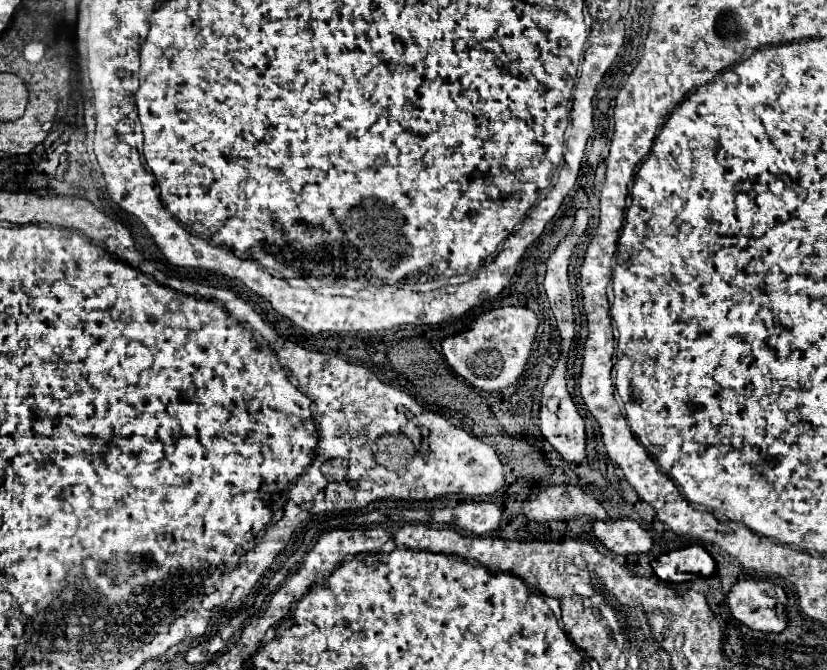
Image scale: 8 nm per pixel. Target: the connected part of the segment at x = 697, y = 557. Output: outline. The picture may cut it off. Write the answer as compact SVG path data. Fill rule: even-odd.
M686 546L658 556L652 562L654 574L664 582L690 582L716 572L716 562L702 546Z

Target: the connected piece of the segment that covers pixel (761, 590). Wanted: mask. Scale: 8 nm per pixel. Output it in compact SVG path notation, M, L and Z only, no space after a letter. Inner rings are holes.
M740 580L726 598L732 616L752 630L782 632L788 624L786 616L776 614L776 604L786 604L786 594L772 582Z

